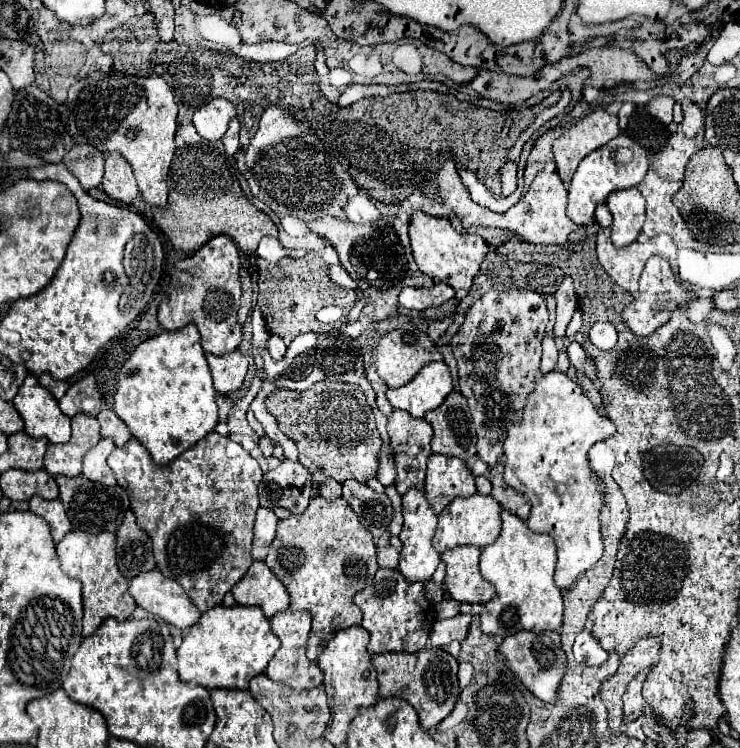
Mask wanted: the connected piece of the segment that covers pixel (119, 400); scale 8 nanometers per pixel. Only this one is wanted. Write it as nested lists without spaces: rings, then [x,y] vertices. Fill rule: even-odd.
[[[189,324],[177,332],[161,332],[141,342],[119,372],[117,390],[113,394],[113,410],[127,424],[129,432],[149,450],[155,464],[169,464],[187,448],[205,438],[219,422],[215,388],[211,382],[205,352],[199,344],[197,326]]]

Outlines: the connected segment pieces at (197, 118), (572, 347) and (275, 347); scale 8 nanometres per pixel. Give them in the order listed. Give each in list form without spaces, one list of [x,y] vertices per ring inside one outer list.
[[[213,98],[193,114],[193,124],[205,140],[221,140],[235,116],[237,110],[229,100]]]
[[[573,342],[573,344],[569,344],[567,354],[569,354],[571,366],[575,366],[577,372],[581,372],[583,370],[583,364],[585,364],[585,350],[583,350],[583,346],[577,344],[577,342]]]
[[[271,336],[271,340],[269,340],[269,354],[271,354],[271,358],[273,360],[281,360],[285,356],[285,352],[287,352],[285,342],[279,336]]]

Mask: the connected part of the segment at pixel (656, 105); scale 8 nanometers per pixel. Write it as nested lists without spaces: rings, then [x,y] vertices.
[[[657,96],[649,102],[649,112],[659,122],[671,124],[673,122],[673,104],[675,104],[675,100],[671,96]]]

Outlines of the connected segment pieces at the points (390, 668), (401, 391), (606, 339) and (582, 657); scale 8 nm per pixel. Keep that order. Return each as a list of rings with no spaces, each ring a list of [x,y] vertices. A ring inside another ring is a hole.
[[[425,648],[415,654],[375,654],[373,666],[377,670],[379,696],[405,698],[417,710],[423,730],[429,730],[439,724],[455,708],[455,702],[461,692],[457,682],[457,660],[443,648]]]
[[[431,362],[425,368],[421,368],[421,372],[405,386],[395,388],[395,390],[387,390],[387,400],[391,402],[393,408],[405,410],[413,418],[423,418],[425,412],[439,408],[451,392],[453,392],[453,380],[451,380],[451,372],[449,372],[447,364],[445,362]]]
[[[597,322],[589,330],[589,340],[601,350],[611,350],[617,344],[617,330],[611,322]]]
[[[587,630],[579,632],[575,646],[573,646],[573,654],[575,654],[577,662],[583,662],[587,666],[601,666],[609,658],[609,654],[601,648],[599,640],[593,634],[589,634]]]

